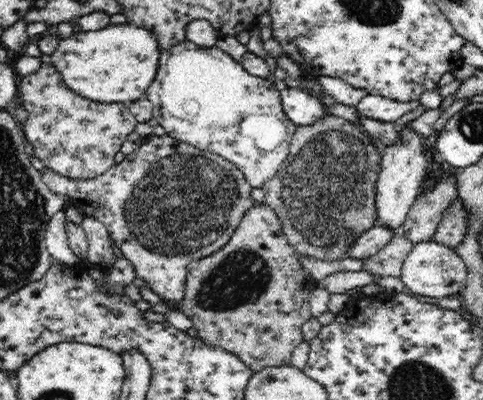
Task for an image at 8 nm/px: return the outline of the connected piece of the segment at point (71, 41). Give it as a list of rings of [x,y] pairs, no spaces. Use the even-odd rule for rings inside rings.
[[[125,23],[91,32],[71,33],[62,28],[56,34],[57,50],[50,55],[52,65],[65,84],[83,97],[103,103],[119,101],[127,104],[144,98],[146,88],[158,74],[160,40],[151,29]]]

